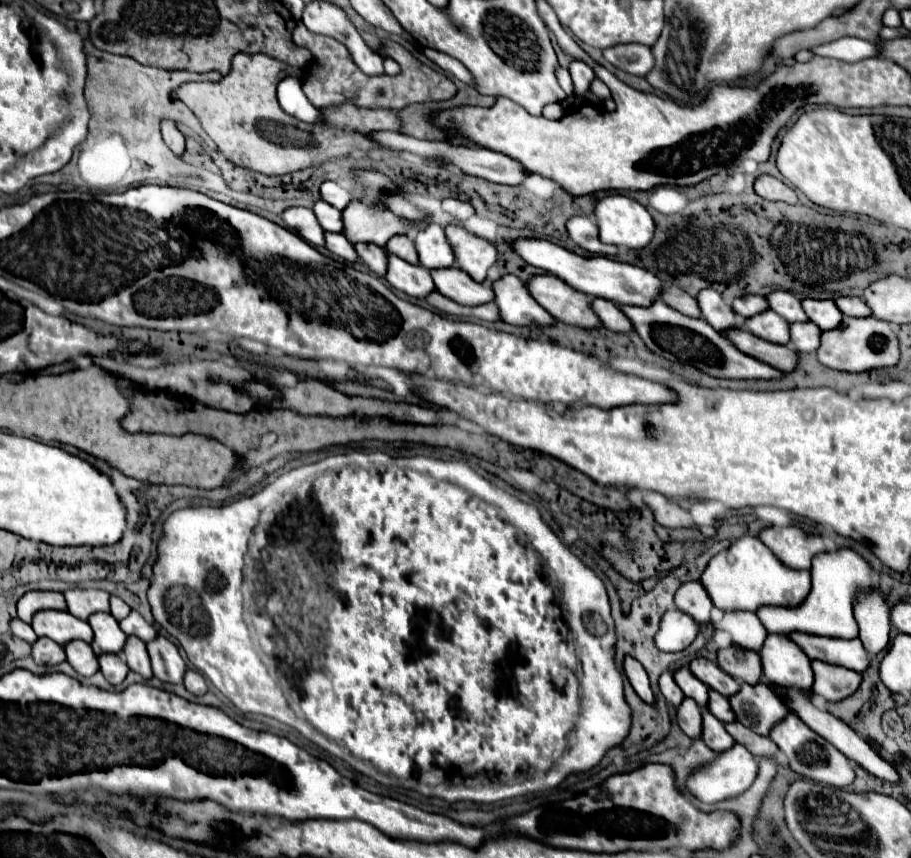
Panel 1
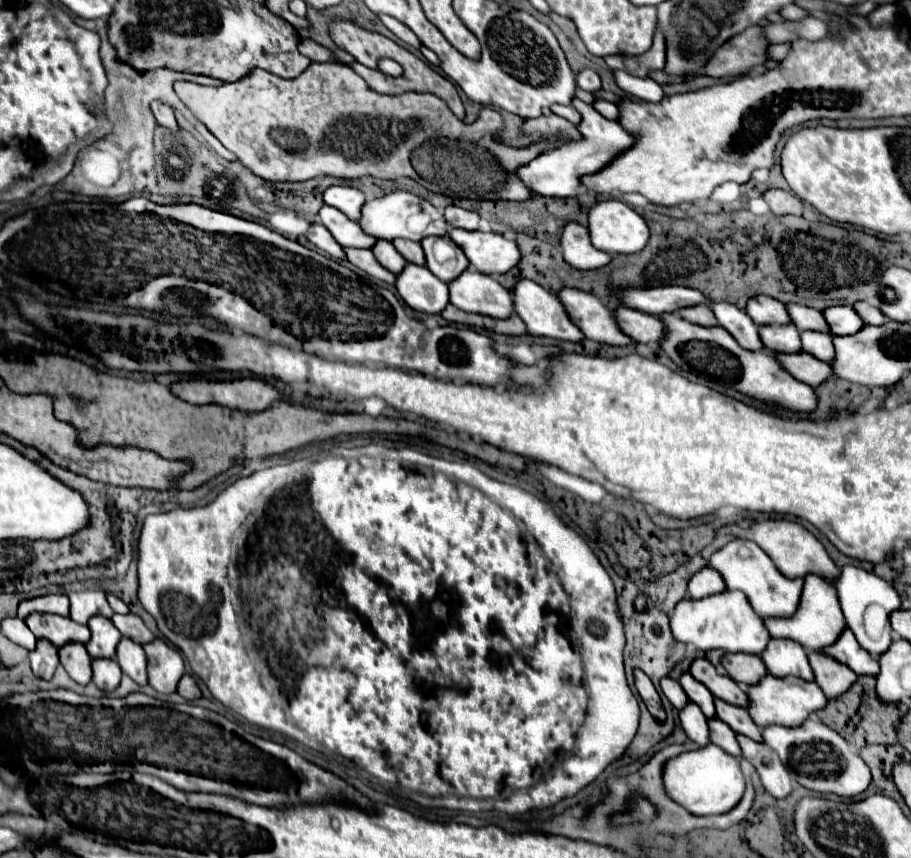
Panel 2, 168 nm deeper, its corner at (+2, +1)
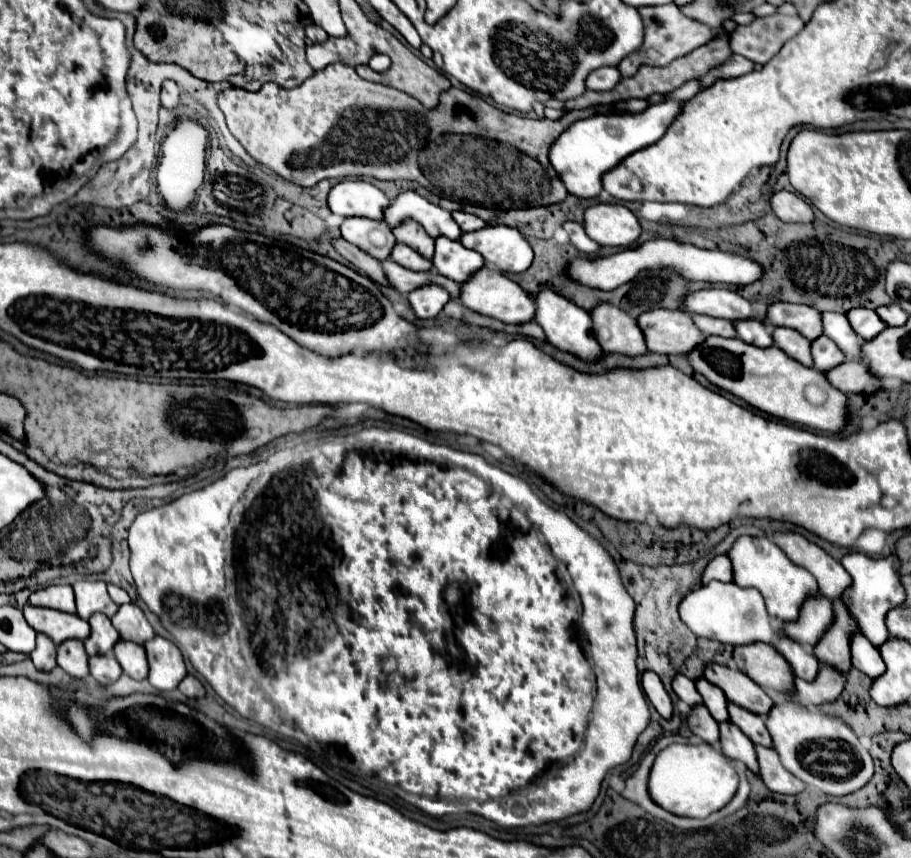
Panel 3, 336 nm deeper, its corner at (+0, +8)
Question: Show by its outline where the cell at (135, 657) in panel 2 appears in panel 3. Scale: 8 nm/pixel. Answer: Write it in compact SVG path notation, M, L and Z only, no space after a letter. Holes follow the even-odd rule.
M119 641L113 647L113 655L119 661L123 673L131 675L133 679L145 679L147 677L149 667L147 667L143 645L137 645L131 641Z

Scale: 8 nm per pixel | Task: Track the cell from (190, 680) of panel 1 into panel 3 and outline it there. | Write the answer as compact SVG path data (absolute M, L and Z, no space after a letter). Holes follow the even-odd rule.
M187 675L181 683L179 683L179 691L189 697L189 699L199 699L205 695L205 687L201 685L199 679L195 679L193 675Z

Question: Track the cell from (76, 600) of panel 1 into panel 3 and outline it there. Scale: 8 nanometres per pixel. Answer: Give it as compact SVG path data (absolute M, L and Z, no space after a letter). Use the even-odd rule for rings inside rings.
M77 581L73 589L77 597L77 615L81 619L89 619L93 613L105 613L107 617L113 617L119 609L111 601L103 581Z

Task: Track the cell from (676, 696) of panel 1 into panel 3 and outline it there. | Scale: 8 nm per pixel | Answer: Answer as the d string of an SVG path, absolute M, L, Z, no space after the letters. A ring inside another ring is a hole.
M677 675L673 679L673 691L677 693L677 697L681 701L685 701L689 707L695 707L695 705L701 705L703 703L703 697L699 695L699 691L695 689L695 681L691 681L689 677L685 675Z

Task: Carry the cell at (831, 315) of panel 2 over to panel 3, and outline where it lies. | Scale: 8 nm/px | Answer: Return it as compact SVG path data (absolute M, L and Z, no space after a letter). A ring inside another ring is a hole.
M851 309L847 313L847 319L855 333L861 335L863 339L875 339L875 335L879 335L879 331L887 327L887 323L883 323L879 315L871 309Z

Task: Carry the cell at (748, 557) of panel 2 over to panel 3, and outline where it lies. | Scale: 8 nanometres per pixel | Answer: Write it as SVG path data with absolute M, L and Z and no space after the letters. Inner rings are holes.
M747 535L739 537L727 555L735 569L735 583L739 587L759 589L765 599L767 613L773 619L779 619L783 623L797 621L799 611L801 611L803 603L807 601L807 597L819 595L815 579L807 571L803 571L803 567L795 567L787 559L787 555L767 537L747 537Z

